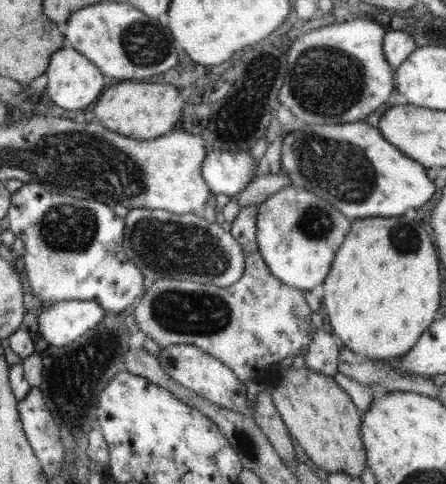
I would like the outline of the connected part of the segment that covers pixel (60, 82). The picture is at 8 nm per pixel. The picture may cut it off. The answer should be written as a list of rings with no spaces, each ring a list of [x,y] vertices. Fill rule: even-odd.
[[[62,48],[50,56],[50,64],[46,70],[46,76],[48,76],[46,92],[52,102],[56,102],[58,106],[62,106],[66,110],[78,110],[78,108],[88,106],[102,94],[104,75],[93,62],[90,62],[83,54],[78,54],[76,49]]]

